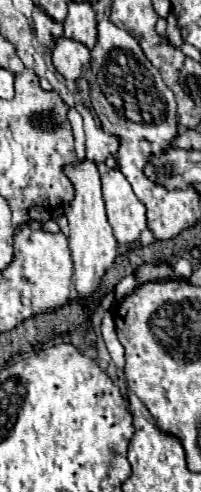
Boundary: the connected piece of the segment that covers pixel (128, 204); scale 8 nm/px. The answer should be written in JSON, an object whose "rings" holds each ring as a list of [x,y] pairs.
{"rings":[[[110,169],[104,177],[102,177],[102,195],[104,195],[104,203],[106,203],[106,213],[108,213],[108,223],[114,231],[114,237],[120,245],[128,245],[134,243],[140,233],[146,229],[146,207],[144,203],[134,195],[132,185],[128,183],[128,179],[122,175],[120,169]]]}

